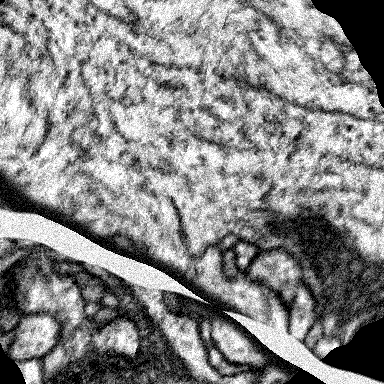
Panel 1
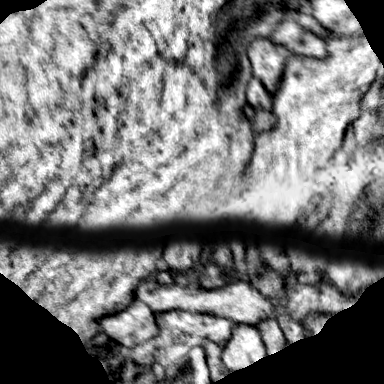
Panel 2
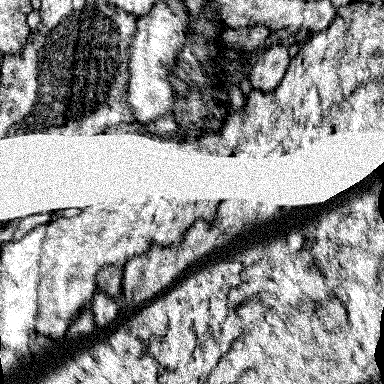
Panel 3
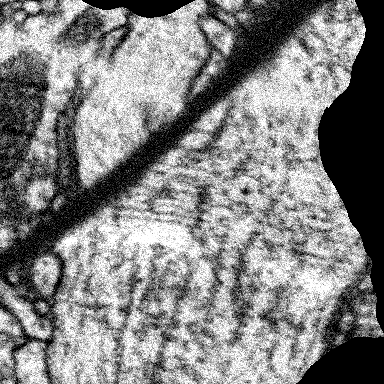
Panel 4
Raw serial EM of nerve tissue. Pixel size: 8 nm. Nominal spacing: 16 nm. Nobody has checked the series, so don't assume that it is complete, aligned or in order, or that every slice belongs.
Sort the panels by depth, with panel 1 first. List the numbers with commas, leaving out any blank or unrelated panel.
1, 4, 2, 3

